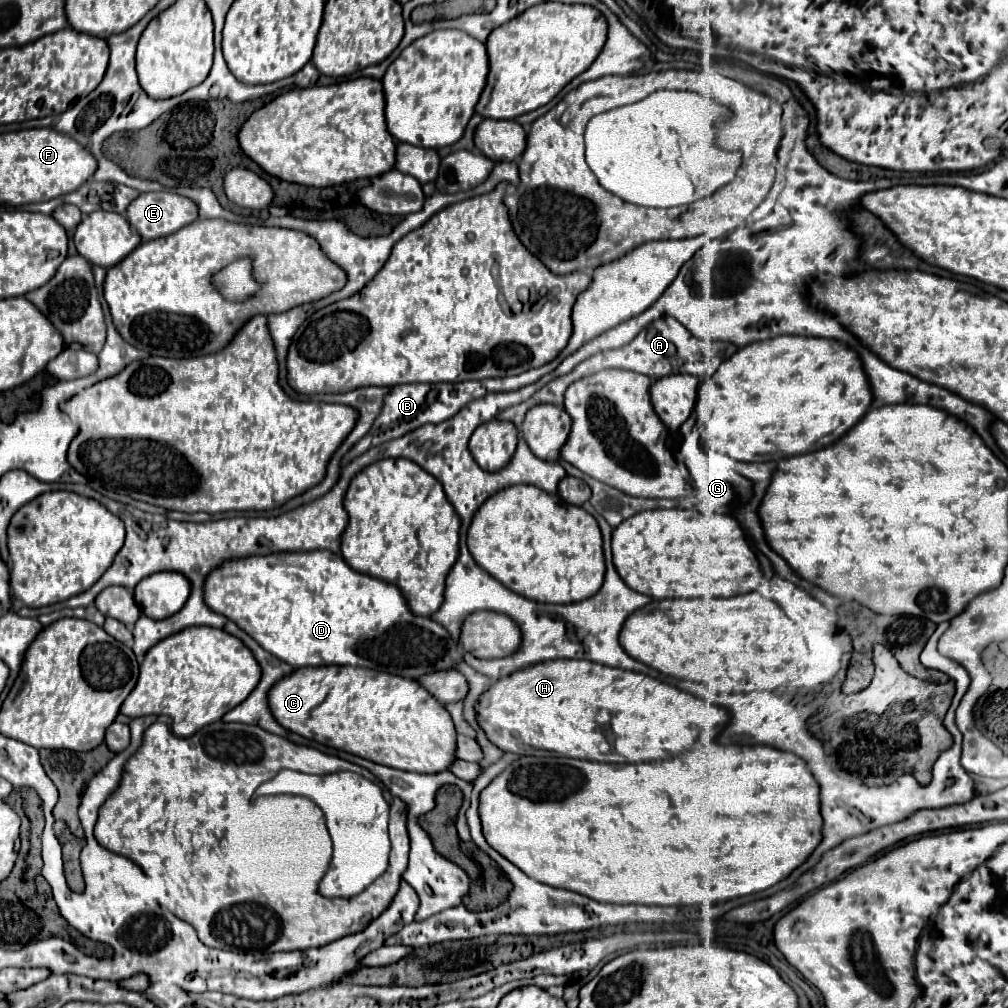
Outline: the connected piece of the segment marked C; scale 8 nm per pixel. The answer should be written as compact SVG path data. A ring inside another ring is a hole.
M321 665L301 667L279 679L267 695L269 711L285 729L323 743L327 747L353 753L379 765L415 773L437 773L449 769L453 761L453 743L457 733L447 709L437 703L413 679L403 679L385 671L353 667L353 665Z

